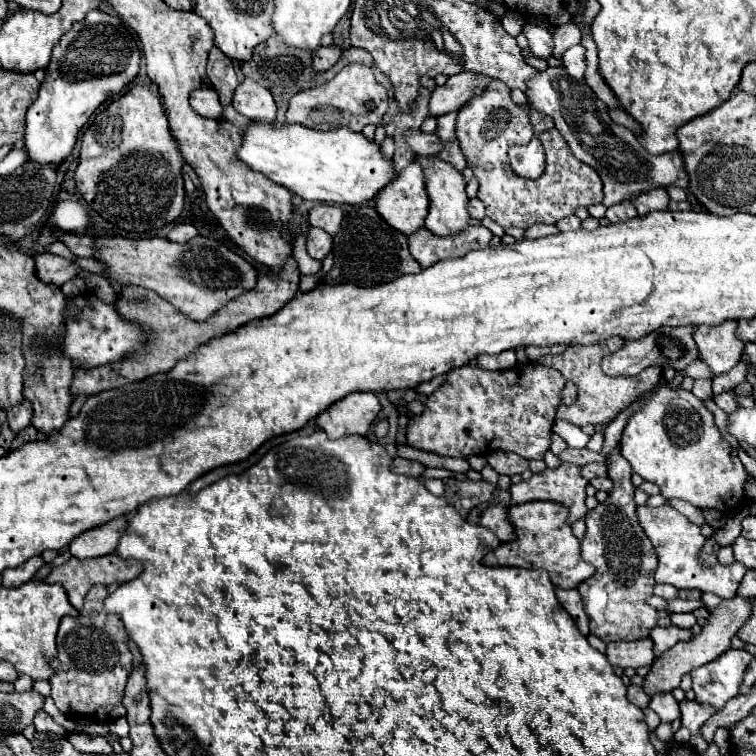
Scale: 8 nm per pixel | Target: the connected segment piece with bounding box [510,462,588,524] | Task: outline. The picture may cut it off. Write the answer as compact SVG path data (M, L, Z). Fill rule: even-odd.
M562 462L560 468L546 468L542 474L534 474L528 482L512 484L512 504L524 504L532 500L550 500L564 504L568 508L568 524L584 518L588 508L584 504L586 498L586 480L580 476L580 466Z

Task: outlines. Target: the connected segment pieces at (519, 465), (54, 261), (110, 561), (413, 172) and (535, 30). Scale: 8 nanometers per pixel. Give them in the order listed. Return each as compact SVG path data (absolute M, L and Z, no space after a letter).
M492 452L488 456L488 464L498 472L498 474L506 474L506 476L514 476L514 474L522 474L528 468L528 460L512 454L512 452Z
M48 252L34 254L34 262L36 262L38 280L44 284L54 284L54 286L62 286L64 282L74 278L76 272L80 270L72 260L66 260Z
M114 554L100 556L100 558L88 558L88 560L78 560L70 558L66 564L54 568L48 574L48 582L62 584L66 588L68 600L76 610L82 610L82 602L90 586L94 584L122 584L132 578L136 578L144 566L134 560L134 558L120 558Z
M410 162L396 178L394 184L386 186L378 196L376 196L376 212L384 218L384 222L398 232L410 236L414 230L424 226L424 218L428 214L428 198L424 190L424 170L416 162Z
M524 24L522 32L528 38L528 48L530 48L532 56L550 58L552 48L554 48L554 40L546 28L542 28L538 24Z

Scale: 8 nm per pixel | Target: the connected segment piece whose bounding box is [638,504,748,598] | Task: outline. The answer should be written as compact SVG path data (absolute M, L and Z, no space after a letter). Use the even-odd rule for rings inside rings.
M664 504L660 508L650 506L638 506L638 518L644 534L650 538L650 542L656 548L658 554L658 568L656 568L656 582L658 584L672 584L676 588L698 588L702 592L712 592L720 598L734 598L740 580L748 572L748 568L740 562L734 562L732 566L716 564L714 568L704 568L698 560L698 552L704 544L704 536L700 534L700 528L690 524L686 516L682 516L676 508Z

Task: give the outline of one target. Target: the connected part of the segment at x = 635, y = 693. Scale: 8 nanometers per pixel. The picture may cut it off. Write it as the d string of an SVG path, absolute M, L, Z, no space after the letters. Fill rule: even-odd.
M634 684L628 686L628 694L626 694L626 698L628 698L632 704L636 704L638 708L646 708L648 702L650 702L650 696L644 694L642 686L634 686Z

